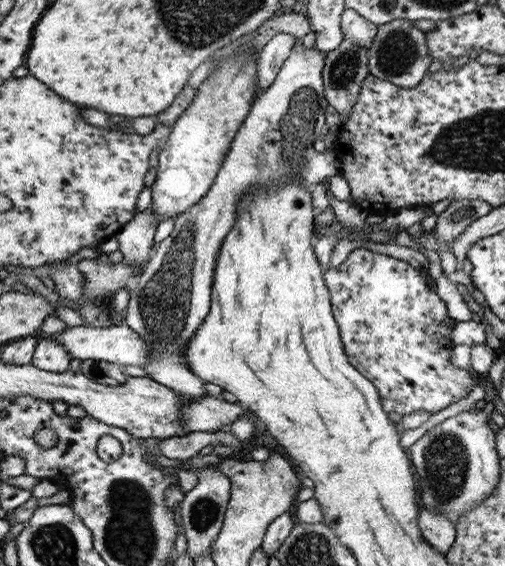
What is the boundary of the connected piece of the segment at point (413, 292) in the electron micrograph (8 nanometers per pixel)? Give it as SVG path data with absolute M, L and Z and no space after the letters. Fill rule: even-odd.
M355 248L339 266L324 267L322 276L343 352L356 371L375 387L386 414L402 416L417 410L435 413L465 397L477 384L477 378L469 368L461 369L449 362L455 347L449 338L453 321L448 316L445 302L427 282L427 272L415 270L407 262L391 256Z

